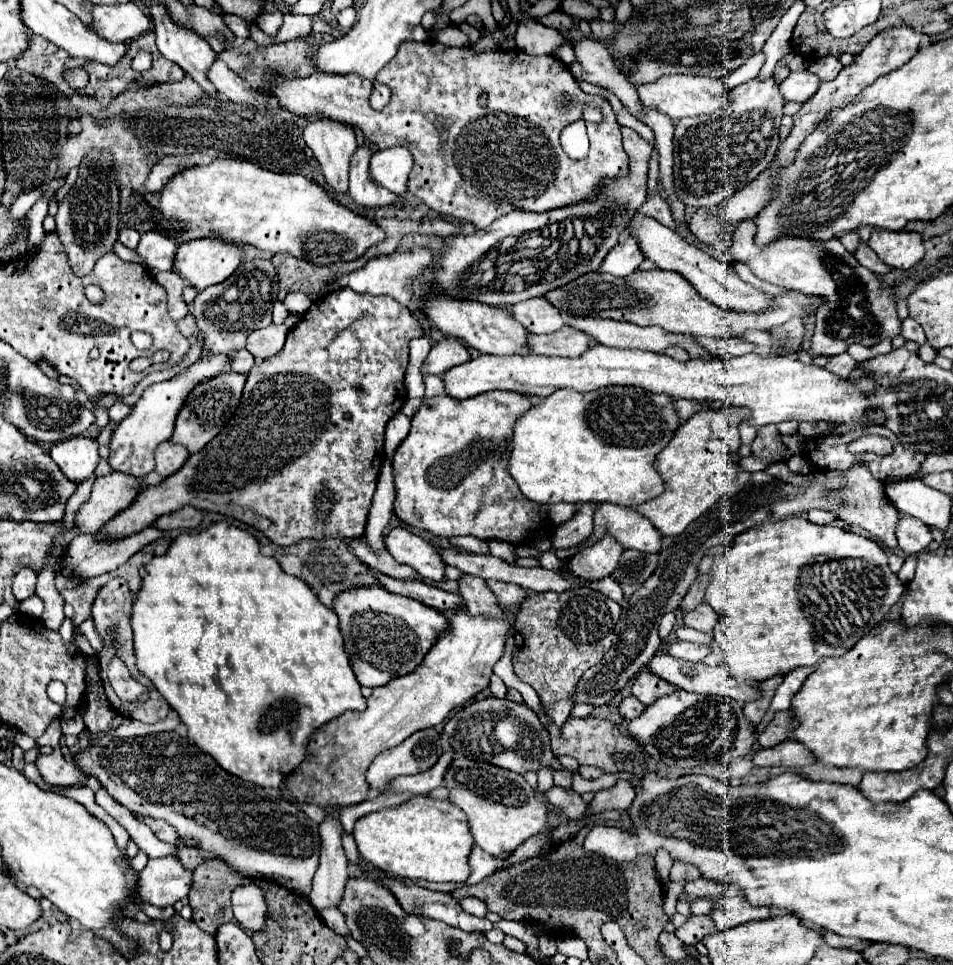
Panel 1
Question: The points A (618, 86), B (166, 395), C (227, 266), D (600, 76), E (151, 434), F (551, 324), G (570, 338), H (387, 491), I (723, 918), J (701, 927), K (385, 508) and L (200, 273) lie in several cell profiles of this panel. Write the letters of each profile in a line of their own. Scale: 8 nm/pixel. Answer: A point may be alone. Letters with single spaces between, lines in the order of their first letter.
A D
B E
C L
F
G
H K
I
J

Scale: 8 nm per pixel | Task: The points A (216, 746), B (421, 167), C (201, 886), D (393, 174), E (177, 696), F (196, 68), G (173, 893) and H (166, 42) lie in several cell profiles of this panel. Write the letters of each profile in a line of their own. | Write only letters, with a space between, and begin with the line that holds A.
A E
B
C
D
F H
G

